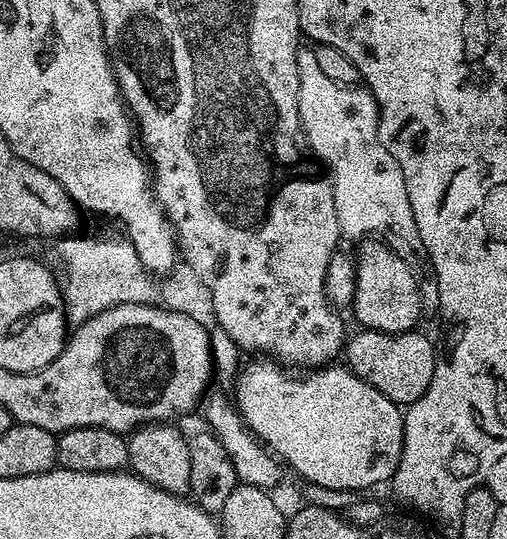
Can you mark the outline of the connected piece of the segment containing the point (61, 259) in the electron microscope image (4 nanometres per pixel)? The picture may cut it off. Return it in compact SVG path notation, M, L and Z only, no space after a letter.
M69 234L57 239L52 248L56 255L55 267L58 269L59 286L64 298L64 310L69 325L84 324L94 314L98 314L107 308L113 308L119 304L156 304L158 284L150 275L147 268L142 266L138 258L138 250L126 238L120 240L116 236L80 236L81 234Z

